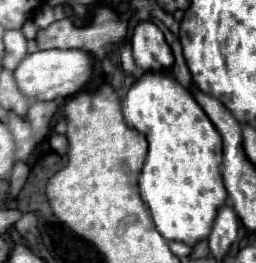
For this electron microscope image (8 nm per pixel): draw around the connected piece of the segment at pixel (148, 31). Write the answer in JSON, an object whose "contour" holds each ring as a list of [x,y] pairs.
{"contour":[[[140,21],[134,27],[130,45],[134,51],[134,61],[142,71],[170,69],[174,63],[172,51],[164,41],[162,31],[152,21]]]}

